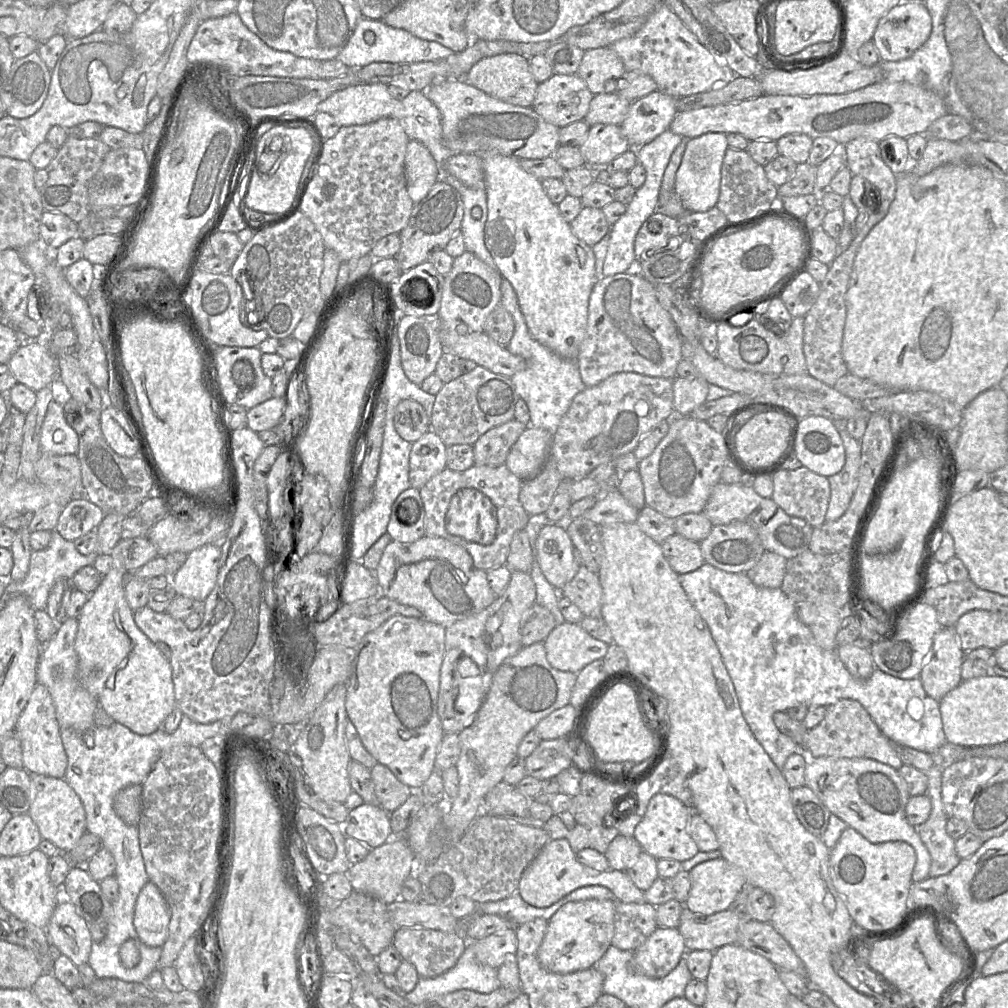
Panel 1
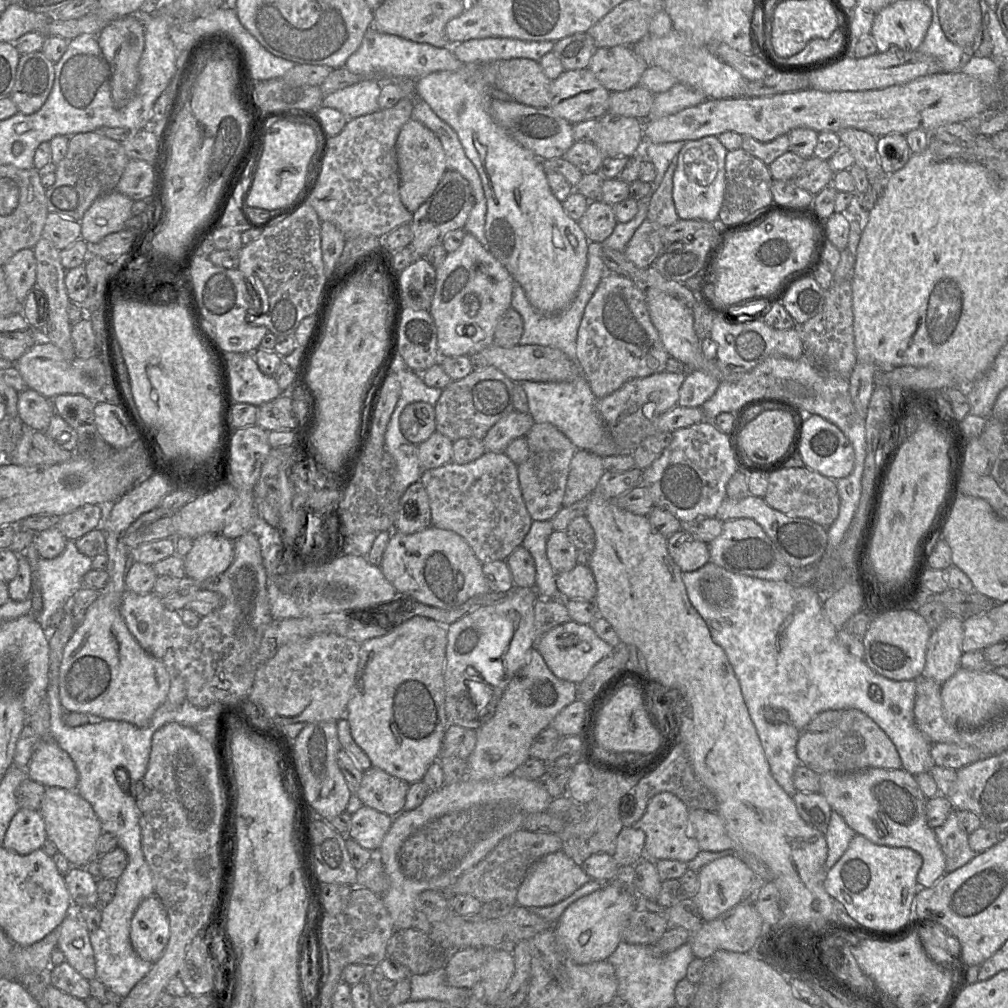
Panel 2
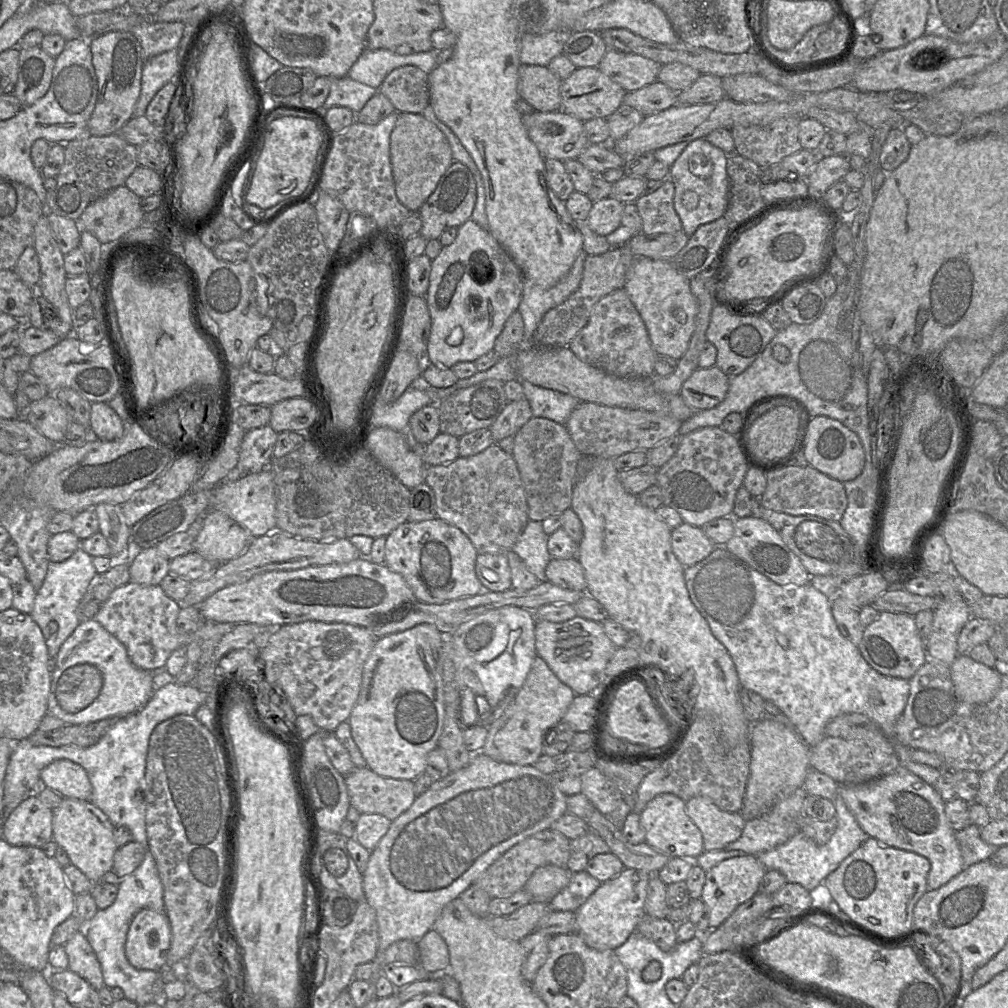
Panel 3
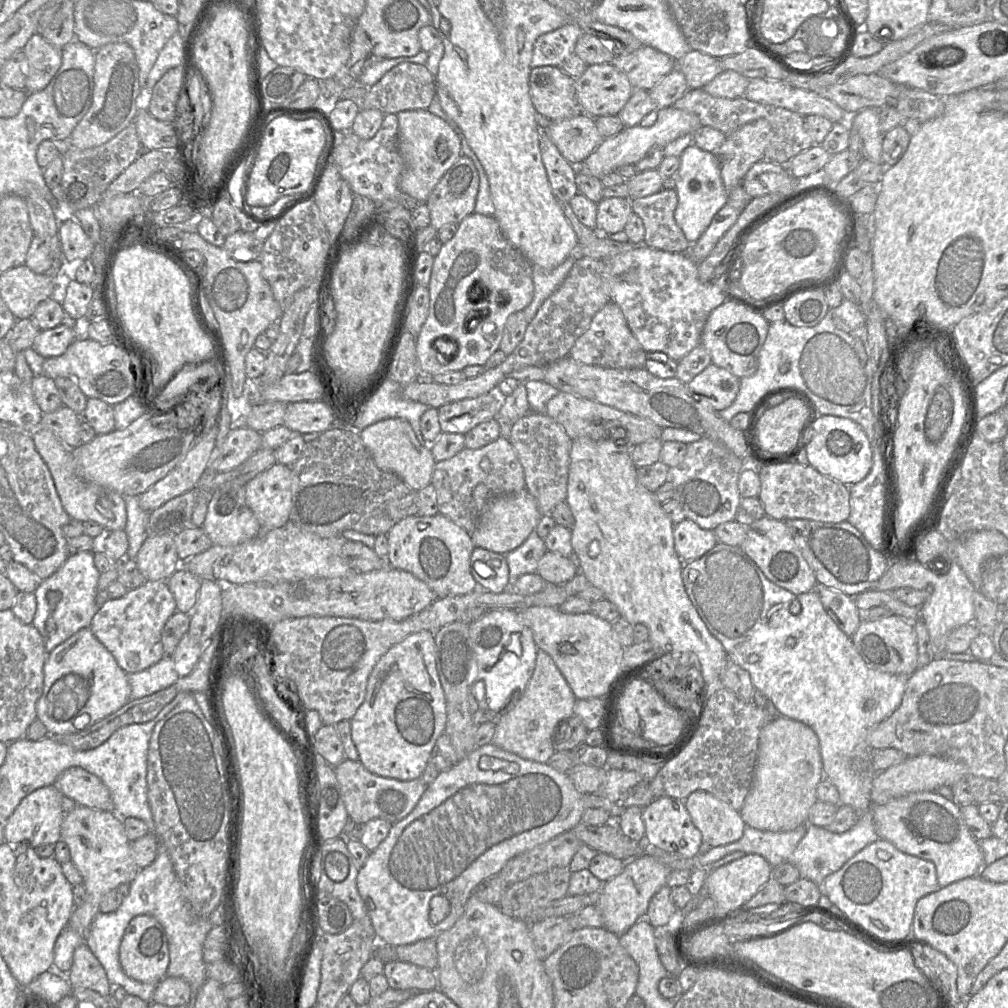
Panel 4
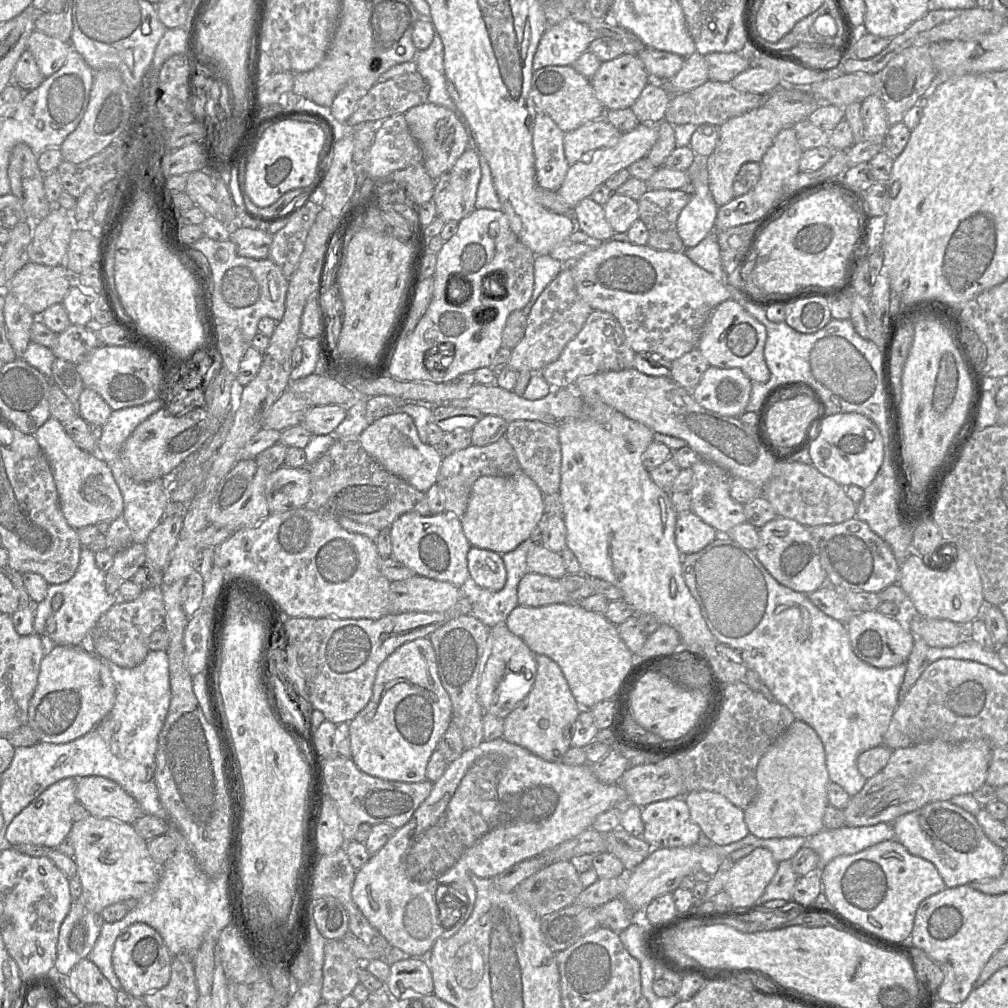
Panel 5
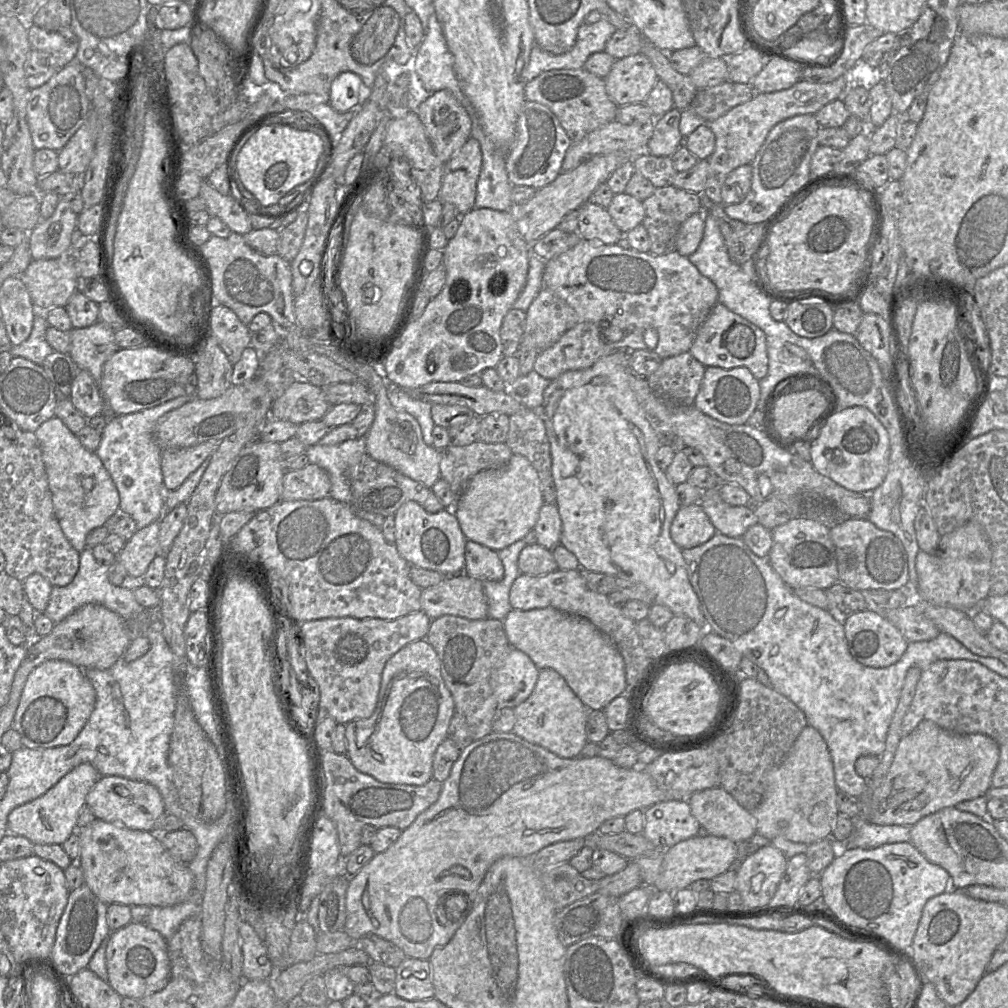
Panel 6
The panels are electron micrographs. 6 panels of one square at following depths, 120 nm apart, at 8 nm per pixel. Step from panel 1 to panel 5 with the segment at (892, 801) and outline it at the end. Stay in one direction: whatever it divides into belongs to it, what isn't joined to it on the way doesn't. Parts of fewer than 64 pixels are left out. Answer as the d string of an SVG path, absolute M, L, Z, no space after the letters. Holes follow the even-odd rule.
M950 801L928 803L898 817L892 826L894 840L901 843L912 855L931 862L947 888L997 878L1007 863L1004 850L987 838L975 816Z

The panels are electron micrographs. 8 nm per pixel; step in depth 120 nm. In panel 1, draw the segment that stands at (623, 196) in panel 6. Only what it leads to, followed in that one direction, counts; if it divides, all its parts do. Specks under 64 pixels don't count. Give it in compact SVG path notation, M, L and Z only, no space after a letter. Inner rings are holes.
M583 207L570 223L570 227L578 239L592 247L610 231L611 225L607 222L602 209Z

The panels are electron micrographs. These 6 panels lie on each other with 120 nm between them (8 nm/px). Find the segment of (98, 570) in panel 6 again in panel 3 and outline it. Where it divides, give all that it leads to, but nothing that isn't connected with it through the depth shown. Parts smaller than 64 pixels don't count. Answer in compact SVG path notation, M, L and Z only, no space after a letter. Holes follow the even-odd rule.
M80 547L65 561L50 561L43 584L36 591L34 607L30 613L31 618L38 624L46 640L48 659L50 657L55 657L56 659L64 641L81 623L77 614L78 605L85 592L94 586L97 577L98 574L93 565L93 557ZM51 621L55 621L58 624L58 631L53 634L50 633L48 628L48 624Z

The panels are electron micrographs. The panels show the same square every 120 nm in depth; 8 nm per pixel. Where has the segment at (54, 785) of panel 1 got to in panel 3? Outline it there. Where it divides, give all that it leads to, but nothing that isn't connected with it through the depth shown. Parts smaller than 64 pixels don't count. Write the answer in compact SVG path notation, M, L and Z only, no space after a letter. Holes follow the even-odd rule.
M64 798L52 809L52 839L67 853L70 863L82 871L93 882L113 868L114 855L118 847L114 841L114 824L91 800Z

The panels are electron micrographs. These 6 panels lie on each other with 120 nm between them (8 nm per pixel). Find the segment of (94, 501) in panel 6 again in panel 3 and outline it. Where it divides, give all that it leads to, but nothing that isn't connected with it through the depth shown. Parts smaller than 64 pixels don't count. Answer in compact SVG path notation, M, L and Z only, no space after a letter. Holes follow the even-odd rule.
M101 503L93 508L99 522L99 531L107 540L112 557L125 553L129 543L130 529L126 523L121 505Z

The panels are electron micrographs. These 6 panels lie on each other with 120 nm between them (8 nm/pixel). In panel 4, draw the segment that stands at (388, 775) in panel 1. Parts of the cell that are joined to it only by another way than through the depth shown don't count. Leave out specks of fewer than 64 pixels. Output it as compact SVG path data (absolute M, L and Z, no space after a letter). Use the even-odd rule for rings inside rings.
M345 759L334 767L348 817L356 824L372 819L384 819L392 825L405 818L416 806L428 785L420 778L400 781L369 772L361 762Z

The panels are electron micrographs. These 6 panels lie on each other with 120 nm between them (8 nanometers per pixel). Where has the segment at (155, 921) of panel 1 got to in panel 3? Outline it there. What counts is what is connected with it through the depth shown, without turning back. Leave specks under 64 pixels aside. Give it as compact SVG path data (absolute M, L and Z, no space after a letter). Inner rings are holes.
M143 908L130 922L125 954L134 968L159 971L166 963L170 943L171 927L166 913Z

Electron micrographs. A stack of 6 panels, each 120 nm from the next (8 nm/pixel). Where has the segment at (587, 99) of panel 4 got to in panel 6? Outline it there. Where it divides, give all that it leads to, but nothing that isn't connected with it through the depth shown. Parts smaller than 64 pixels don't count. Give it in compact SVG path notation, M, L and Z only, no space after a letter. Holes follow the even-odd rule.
M641 53L616 59L604 77L606 92L617 106L644 103L657 81L651 61Z

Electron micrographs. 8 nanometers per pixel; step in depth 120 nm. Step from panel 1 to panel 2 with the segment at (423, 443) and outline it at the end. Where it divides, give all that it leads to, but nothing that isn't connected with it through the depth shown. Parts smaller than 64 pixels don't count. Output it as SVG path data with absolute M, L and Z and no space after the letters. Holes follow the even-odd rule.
M435 431L418 445L418 461L422 471L441 467L452 459L453 442Z

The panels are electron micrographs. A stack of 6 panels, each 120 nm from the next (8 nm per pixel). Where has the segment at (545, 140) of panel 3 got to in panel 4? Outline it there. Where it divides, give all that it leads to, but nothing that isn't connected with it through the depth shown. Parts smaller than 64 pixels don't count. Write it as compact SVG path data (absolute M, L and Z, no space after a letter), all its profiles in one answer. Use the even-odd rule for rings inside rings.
M585 113L552 121L545 132L564 159L573 166L581 164L604 140L595 118Z

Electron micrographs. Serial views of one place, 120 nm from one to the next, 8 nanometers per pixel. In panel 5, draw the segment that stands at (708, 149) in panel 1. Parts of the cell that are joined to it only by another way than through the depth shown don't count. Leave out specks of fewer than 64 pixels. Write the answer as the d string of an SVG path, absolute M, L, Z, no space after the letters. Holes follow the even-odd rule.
M696 155L696 162L691 165L687 172L690 176L690 200L682 209L677 219L677 231L686 248L692 248L701 242L714 230L718 206L715 203L709 189L708 171L704 159Z

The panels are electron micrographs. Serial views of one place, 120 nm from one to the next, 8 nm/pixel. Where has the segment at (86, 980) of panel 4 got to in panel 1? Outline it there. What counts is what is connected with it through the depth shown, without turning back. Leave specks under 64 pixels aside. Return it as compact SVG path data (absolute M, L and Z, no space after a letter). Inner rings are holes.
M59 900L46 926L46 933L49 945L54 945L73 964L88 963L92 937L88 924L69 900Z

